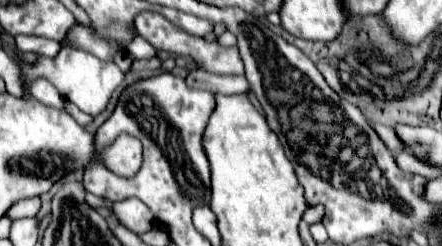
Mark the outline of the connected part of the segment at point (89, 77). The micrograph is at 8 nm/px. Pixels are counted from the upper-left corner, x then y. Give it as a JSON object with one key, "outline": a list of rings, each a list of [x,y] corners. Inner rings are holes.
{"outline":[[[61,48],[57,58],[41,56],[35,66],[29,66],[29,64],[19,64],[19,66],[27,80],[35,80],[39,76],[51,80],[51,84],[59,90],[59,94],[65,100],[73,102],[77,108],[81,108],[91,116],[97,116],[105,110],[113,90],[123,82],[123,72],[113,62],[99,60],[93,54],[85,50],[75,50],[75,48]]]}

